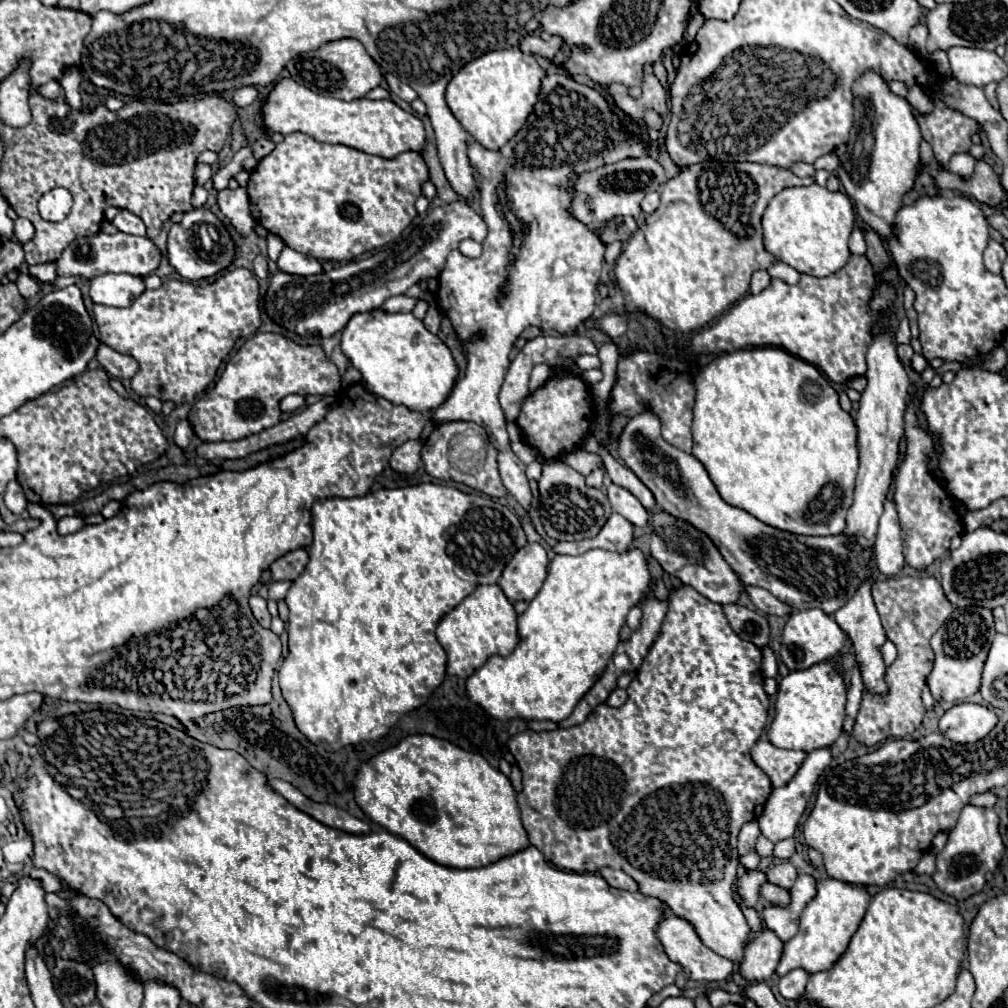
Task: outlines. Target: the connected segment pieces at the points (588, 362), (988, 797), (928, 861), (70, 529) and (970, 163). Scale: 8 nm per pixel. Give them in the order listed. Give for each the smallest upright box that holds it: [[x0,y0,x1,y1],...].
[[575,354,601,370],[969,792,995,808],[911,852,935,876],[57,516,83,534],[945,152,975,176]]

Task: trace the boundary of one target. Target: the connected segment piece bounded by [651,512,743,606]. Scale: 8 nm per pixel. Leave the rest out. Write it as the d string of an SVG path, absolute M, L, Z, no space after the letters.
M655 512L653 516L653 534L651 534L651 556L663 566L665 572L671 576L677 576L683 584L693 586L699 594L709 598L715 604L729 604L737 602L743 586L741 580L735 576L735 572L729 568L729 564L723 560L719 550L713 546L713 542L703 536L697 528L691 528L691 524L673 518L667 512Z

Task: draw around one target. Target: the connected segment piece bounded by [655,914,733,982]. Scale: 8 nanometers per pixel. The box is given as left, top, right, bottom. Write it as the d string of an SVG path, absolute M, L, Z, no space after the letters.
M667 914L655 928L655 934L659 938L659 942L663 944L663 952L669 956L669 960L673 960L675 964L681 966L681 970L685 972L685 976L689 980L699 980L699 982L711 982L711 980L727 980L729 974L733 972L733 962L715 954L713 950L709 950L699 936L695 936L695 930L691 928L691 924L687 924L685 920L677 918L675 914Z

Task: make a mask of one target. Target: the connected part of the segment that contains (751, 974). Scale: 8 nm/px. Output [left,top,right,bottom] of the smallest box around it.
[737,930,783,982]

